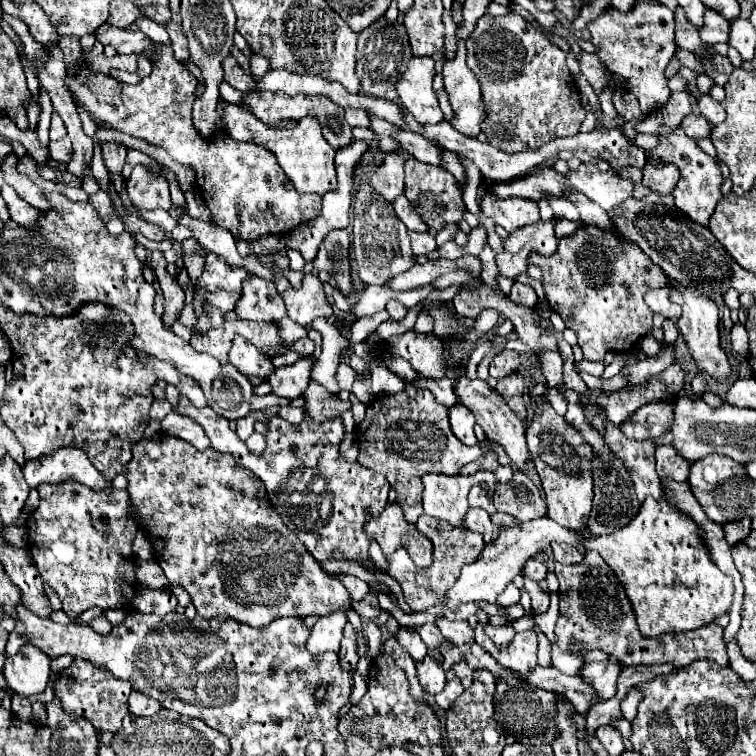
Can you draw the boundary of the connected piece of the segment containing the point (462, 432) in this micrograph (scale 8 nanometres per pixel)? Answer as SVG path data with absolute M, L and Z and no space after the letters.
M462 403L454 405L448 409L450 411L450 425L454 435L464 443L464 445L476 445L476 435L474 435L474 425L476 419L472 415L472 411L468 407L464 407Z

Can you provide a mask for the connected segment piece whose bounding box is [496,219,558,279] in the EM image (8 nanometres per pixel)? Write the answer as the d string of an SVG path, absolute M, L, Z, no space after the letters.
M554 219L552 221L538 221L536 225L520 231L512 231L508 239L502 241L504 251L496 255L496 267L500 275L516 279L518 275L526 273L528 255L532 251L540 255L552 255L558 247L558 239L554 235Z

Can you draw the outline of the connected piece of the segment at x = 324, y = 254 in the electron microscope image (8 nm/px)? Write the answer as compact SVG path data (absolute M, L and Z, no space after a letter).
M338 229L338 231L332 231L324 237L324 241L320 243L318 255L314 259L316 269L334 273L334 277L338 281L338 289L342 293L352 291L348 251L350 251L350 235L346 229Z

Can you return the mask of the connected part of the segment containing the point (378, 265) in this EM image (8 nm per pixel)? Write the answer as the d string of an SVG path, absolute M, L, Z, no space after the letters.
M368 183L356 187L354 193L354 217L352 217L352 249L354 267L366 285L384 285L388 277L398 275L400 269L410 269L414 265L414 255L410 249L408 229L396 217L392 203L384 203L380 195L372 195Z

